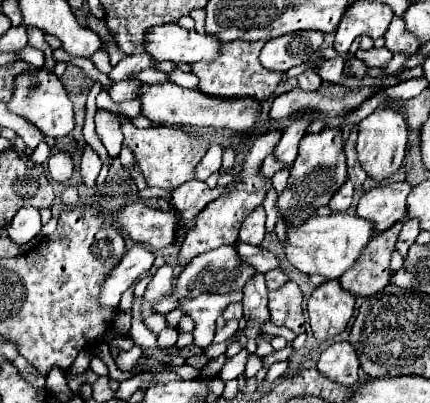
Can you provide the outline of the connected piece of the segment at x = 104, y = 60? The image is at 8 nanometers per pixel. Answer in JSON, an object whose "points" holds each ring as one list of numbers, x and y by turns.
{"points":[[103,50,97,51,89,59,102,73,109,74,113,69,113,66,110,64,109,58,107,57,107,53]]}

